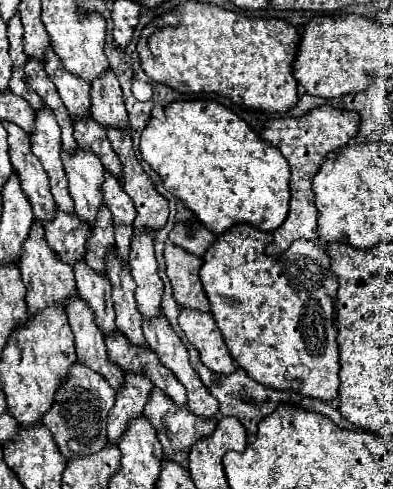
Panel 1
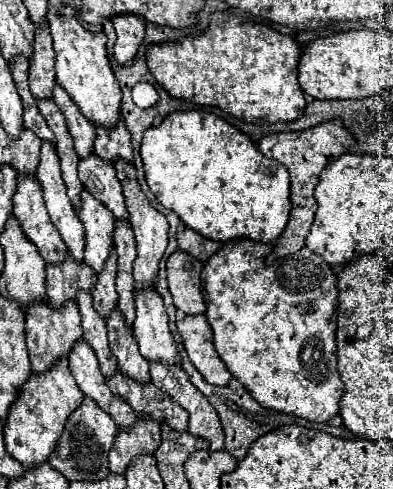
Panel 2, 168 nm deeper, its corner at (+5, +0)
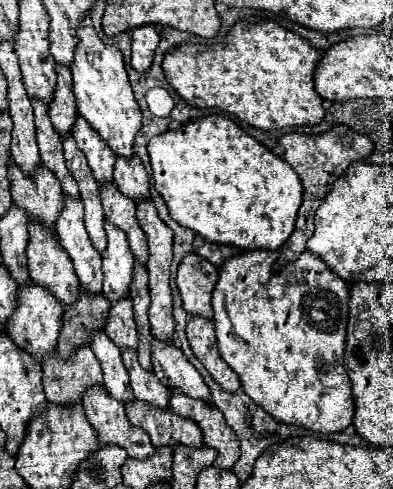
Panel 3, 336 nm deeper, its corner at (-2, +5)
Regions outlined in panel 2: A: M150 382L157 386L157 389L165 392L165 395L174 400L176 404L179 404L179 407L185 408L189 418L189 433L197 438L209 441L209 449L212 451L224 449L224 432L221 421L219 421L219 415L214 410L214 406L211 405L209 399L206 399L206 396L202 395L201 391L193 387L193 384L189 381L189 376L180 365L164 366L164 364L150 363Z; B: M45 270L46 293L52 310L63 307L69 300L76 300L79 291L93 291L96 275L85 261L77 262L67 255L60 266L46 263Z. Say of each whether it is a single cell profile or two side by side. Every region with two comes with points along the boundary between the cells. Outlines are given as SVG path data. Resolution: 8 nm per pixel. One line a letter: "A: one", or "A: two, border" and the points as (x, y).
A: one
B: one

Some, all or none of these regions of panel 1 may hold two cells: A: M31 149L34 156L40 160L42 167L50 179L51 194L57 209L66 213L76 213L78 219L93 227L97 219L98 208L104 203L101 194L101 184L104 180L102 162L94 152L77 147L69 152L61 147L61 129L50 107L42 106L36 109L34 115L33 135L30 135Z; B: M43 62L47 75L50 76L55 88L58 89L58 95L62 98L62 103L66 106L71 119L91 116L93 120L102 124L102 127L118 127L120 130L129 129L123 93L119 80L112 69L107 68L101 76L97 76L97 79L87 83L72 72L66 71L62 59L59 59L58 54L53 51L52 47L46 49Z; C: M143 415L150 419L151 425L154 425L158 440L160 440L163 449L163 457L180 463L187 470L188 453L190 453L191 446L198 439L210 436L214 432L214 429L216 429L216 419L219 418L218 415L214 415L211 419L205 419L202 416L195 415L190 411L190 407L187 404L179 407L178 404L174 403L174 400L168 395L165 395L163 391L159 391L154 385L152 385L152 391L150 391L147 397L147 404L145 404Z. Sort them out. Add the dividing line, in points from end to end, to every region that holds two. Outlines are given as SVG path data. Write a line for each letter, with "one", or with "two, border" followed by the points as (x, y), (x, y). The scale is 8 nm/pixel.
A: two, border (62, 148), (59, 151), (59, 155), (67, 181), (67, 191), (73, 202), (74, 212)
B: two, border (90, 83), (89, 99), (89, 115)
C: one

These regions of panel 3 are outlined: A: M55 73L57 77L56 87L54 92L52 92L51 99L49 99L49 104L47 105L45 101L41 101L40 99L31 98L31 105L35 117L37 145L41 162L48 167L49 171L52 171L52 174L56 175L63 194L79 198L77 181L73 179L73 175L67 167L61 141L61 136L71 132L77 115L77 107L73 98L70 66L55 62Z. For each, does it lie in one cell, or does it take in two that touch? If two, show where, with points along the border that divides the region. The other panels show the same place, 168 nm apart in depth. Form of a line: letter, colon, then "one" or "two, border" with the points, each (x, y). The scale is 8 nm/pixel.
A: two, border (48, 105), (47, 114), (51, 125), (60, 136)

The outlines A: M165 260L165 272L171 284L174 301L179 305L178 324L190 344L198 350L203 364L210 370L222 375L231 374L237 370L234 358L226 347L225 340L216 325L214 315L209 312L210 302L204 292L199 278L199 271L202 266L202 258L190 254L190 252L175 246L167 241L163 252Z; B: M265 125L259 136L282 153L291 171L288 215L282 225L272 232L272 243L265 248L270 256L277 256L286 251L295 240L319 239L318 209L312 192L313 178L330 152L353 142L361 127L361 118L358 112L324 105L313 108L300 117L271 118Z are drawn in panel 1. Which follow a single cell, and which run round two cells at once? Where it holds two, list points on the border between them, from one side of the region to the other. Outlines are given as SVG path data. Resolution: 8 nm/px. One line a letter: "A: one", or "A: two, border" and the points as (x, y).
A: two, border (180, 308), (182, 306), (200, 311), (208, 311)
B: one

